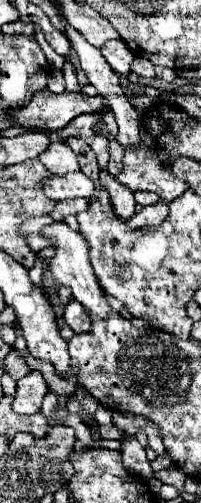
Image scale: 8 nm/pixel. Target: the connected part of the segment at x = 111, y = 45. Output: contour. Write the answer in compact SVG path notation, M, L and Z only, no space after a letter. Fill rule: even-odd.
M111 39L101 47L103 57L107 59L107 63L111 65L111 69L117 75L129 75L129 63L133 59L133 53L129 51L129 47L121 41L121 39Z

